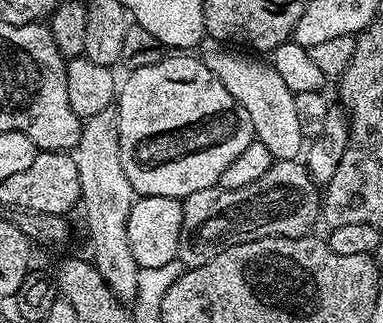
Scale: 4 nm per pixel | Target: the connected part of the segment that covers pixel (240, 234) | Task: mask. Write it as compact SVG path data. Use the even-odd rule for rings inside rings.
M277 159L258 181L243 189L198 189L184 200L182 233L178 258L185 268L206 265L218 253L239 243L266 237L290 237L309 234L322 215L322 191L307 166L296 159Z

